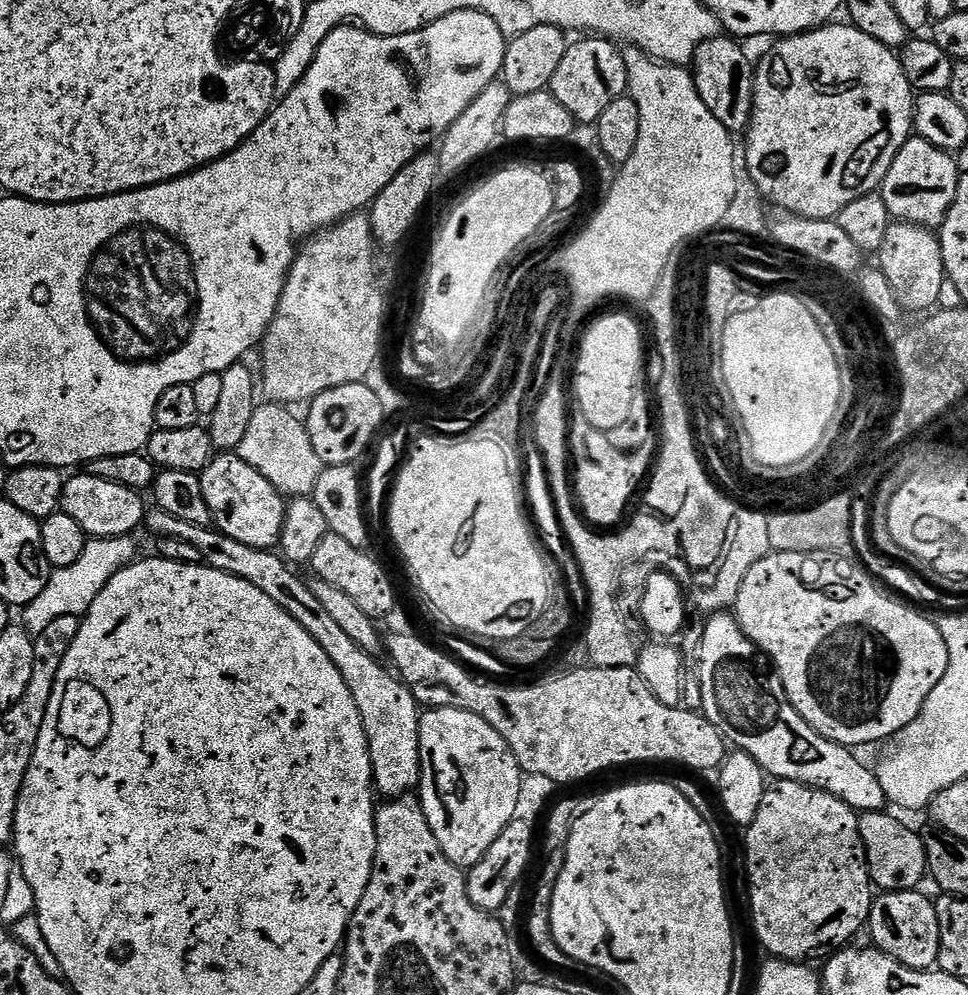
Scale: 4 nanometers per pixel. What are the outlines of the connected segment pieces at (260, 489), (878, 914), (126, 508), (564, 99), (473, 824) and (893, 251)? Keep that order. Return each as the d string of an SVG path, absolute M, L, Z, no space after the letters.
M216 454L199 478L215 527L246 546L272 550L279 545L286 500L258 470L236 454Z
M913 890L910 892L885 892L877 895L872 902L872 913L868 916L867 931L872 931L871 943L880 951L890 954L902 966L910 966L910 970L926 972L936 968L938 958L938 946L940 935L938 934L938 914L933 897L923 896L923 891Z
M72 474L64 481L60 511L70 514L78 526L90 538L110 538L111 536L132 536L135 528L145 523L146 503L139 491L122 486L116 480L107 480L87 474Z
M580 38L569 43L566 58L562 58L558 71L550 85L550 91L566 110L570 110L573 121L588 120L595 122L619 96L628 91L626 64L621 56L621 49L607 38Z
M457 708L423 711L419 726L420 787L418 795L427 824L434 831L442 852L465 870L476 865L511 820L517 817L524 773L509 743L489 723Z
M893 222L886 230L886 238L882 241L878 259L878 268L884 272L886 281L893 288L893 294L902 309L924 314L939 305L942 282L946 277L940 237L935 231L920 228L917 224Z

